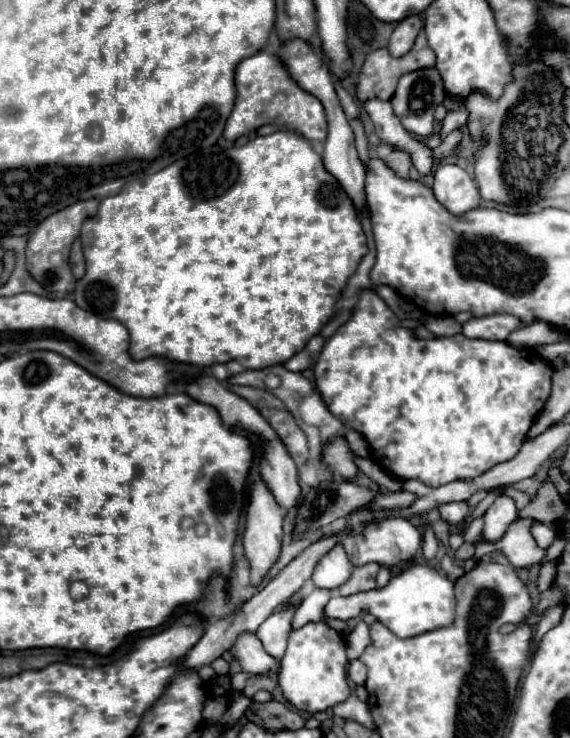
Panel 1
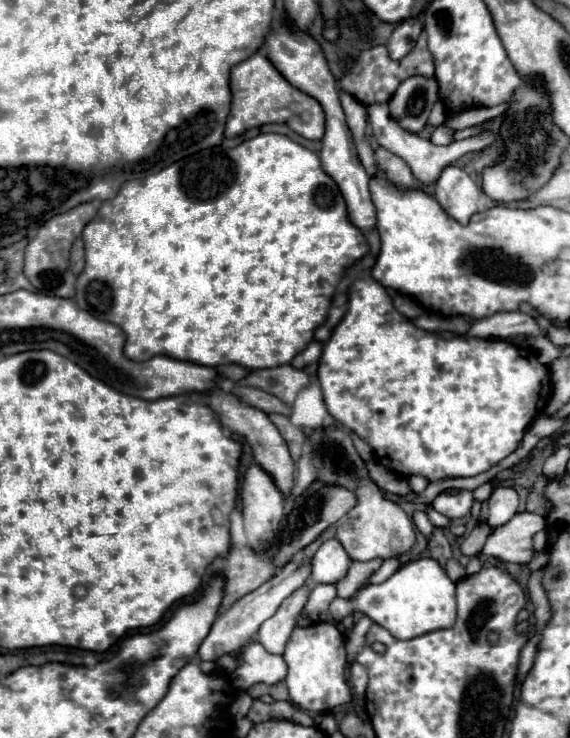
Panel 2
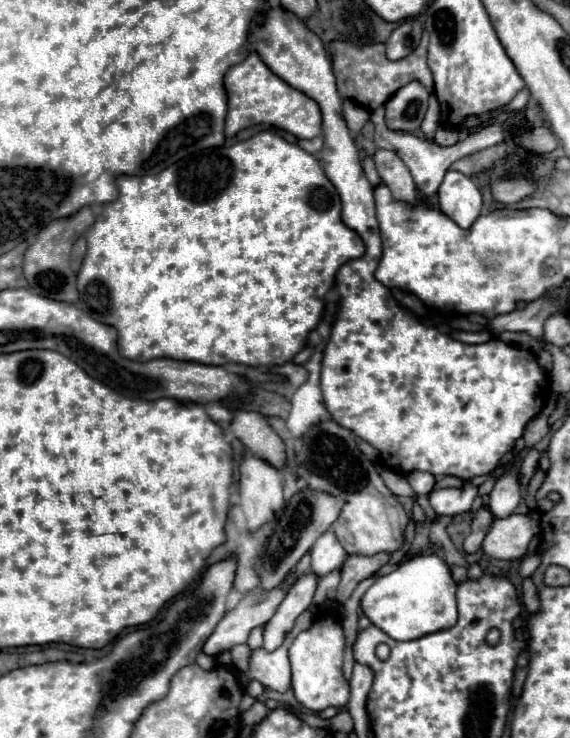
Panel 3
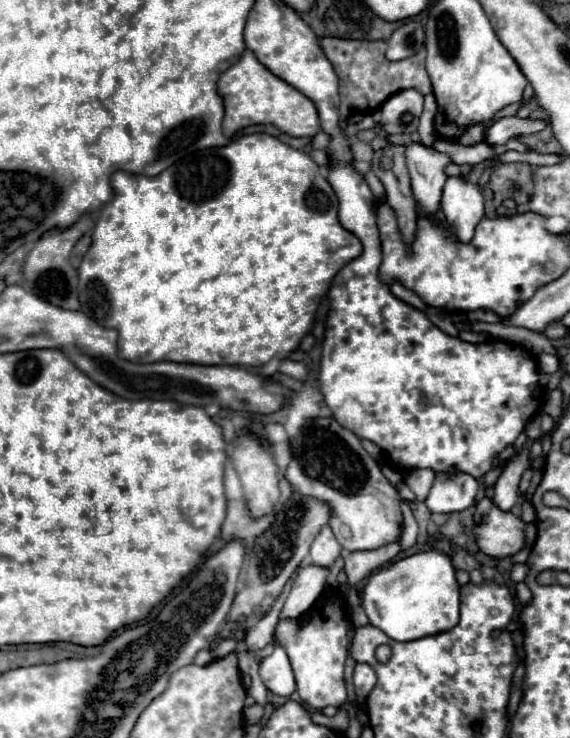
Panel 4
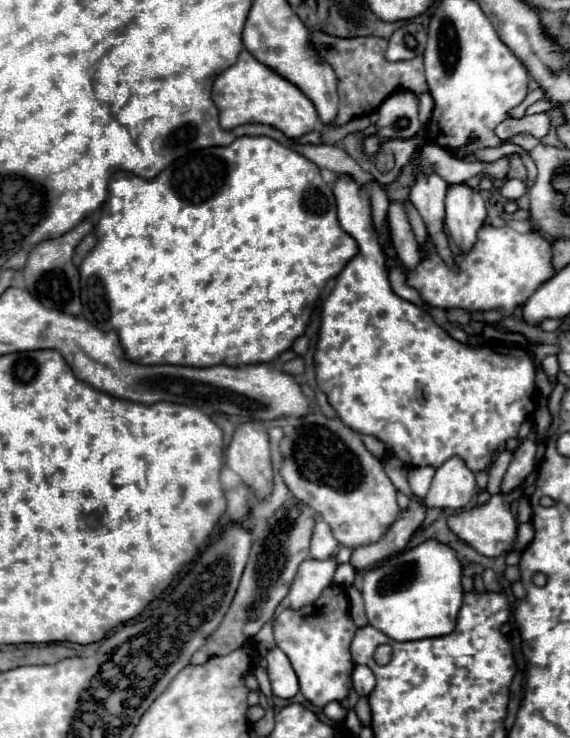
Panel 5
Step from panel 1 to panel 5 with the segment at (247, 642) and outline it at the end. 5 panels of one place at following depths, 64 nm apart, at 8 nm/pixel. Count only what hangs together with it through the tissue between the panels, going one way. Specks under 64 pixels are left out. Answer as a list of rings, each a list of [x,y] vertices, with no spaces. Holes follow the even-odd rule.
[[[272,648],[268,652],[268,676],[272,682],[272,692],[278,698],[290,700],[300,692],[298,676],[292,664],[288,664],[288,656],[280,648]]]

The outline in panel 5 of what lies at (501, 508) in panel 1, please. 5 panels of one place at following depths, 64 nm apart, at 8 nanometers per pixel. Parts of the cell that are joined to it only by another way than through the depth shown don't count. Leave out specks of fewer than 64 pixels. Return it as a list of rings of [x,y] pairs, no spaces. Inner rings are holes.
[[[522,440],[520,442],[520,446],[514,450],[512,462],[510,462],[508,472],[504,476],[504,482],[502,482],[502,492],[504,494],[512,492],[524,478],[528,478],[534,472],[536,452],[538,452],[536,440]]]

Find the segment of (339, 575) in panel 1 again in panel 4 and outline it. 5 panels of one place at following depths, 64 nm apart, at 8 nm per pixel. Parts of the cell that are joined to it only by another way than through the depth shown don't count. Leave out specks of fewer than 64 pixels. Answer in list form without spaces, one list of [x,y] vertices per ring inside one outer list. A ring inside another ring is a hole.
[[[326,524],[316,540],[312,542],[312,548],[310,548],[310,558],[312,558],[312,564],[318,564],[318,566],[332,566],[332,562],[338,558],[338,554],[342,552],[340,544],[336,542],[334,534],[332,534],[332,528]]]

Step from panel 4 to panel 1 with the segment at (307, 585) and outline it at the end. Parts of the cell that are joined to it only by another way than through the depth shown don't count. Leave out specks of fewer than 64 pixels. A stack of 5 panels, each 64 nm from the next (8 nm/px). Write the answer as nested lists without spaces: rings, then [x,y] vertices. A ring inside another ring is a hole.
[[[280,608],[260,624],[260,630],[256,630],[256,636],[260,638],[264,650],[278,660],[284,656],[294,614],[296,608]]]

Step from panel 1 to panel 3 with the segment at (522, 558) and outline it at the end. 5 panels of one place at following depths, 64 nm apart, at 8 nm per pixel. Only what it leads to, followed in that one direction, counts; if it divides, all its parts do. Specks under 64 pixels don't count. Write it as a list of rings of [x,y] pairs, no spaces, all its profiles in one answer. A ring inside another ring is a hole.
[[[510,514],[506,518],[494,518],[490,530],[484,536],[482,550],[490,558],[498,560],[520,560],[532,540],[538,534],[538,514],[530,516]]]

